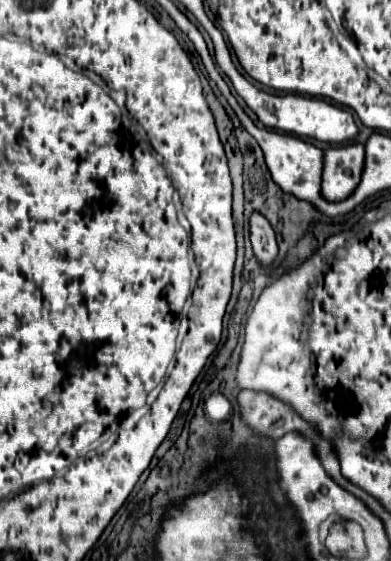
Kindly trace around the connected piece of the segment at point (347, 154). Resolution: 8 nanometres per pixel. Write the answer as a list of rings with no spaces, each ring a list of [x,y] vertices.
[[[348,144],[328,148],[324,152],[324,174],[322,174],[322,194],[330,202],[340,202],[356,190],[360,184],[360,174],[364,170],[364,146]]]

